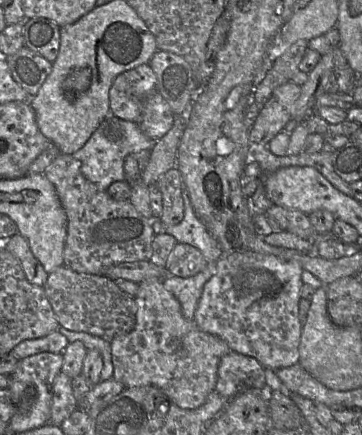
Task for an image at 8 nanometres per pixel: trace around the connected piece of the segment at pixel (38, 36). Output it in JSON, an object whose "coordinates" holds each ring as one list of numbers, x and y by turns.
{"coordinates":[[46,18,24,19,24,46,53,63,60,47,60,26]]}

